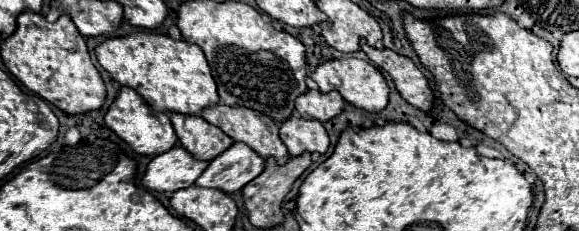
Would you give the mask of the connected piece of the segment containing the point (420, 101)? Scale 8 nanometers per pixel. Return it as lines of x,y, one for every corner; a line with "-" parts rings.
362,41
362,51
380,71
386,71
392,77
398,93
410,105
426,113
432,109
432,89
422,71
412,63
412,59
402,57
390,49
370,47
366,41

